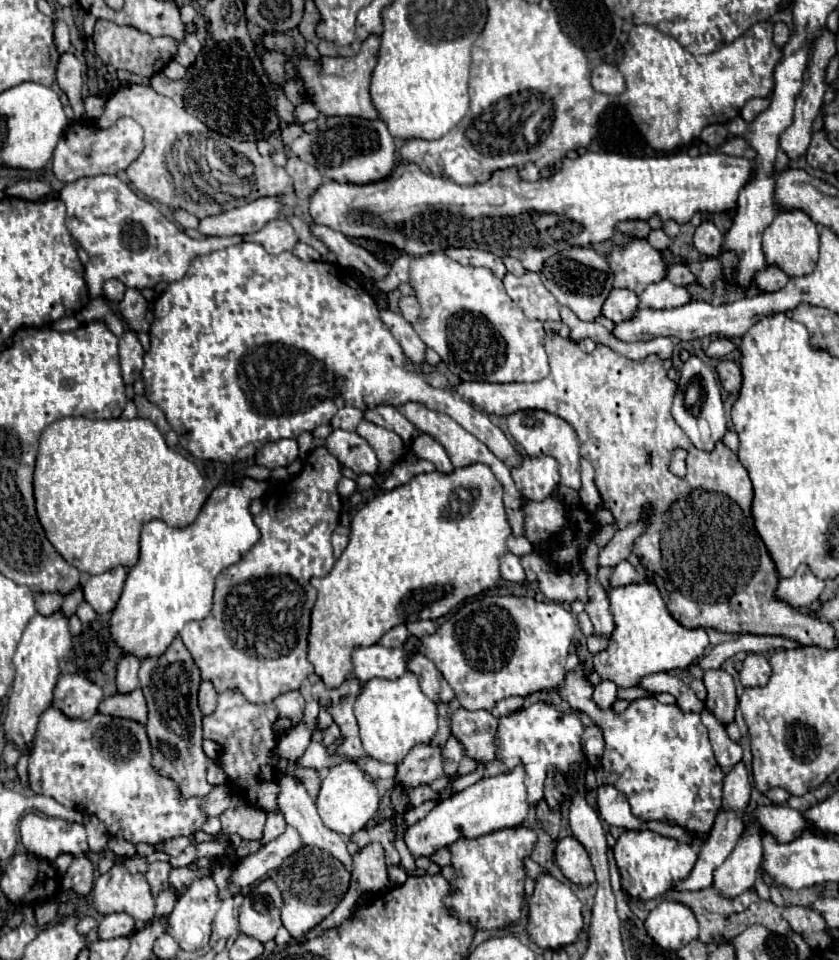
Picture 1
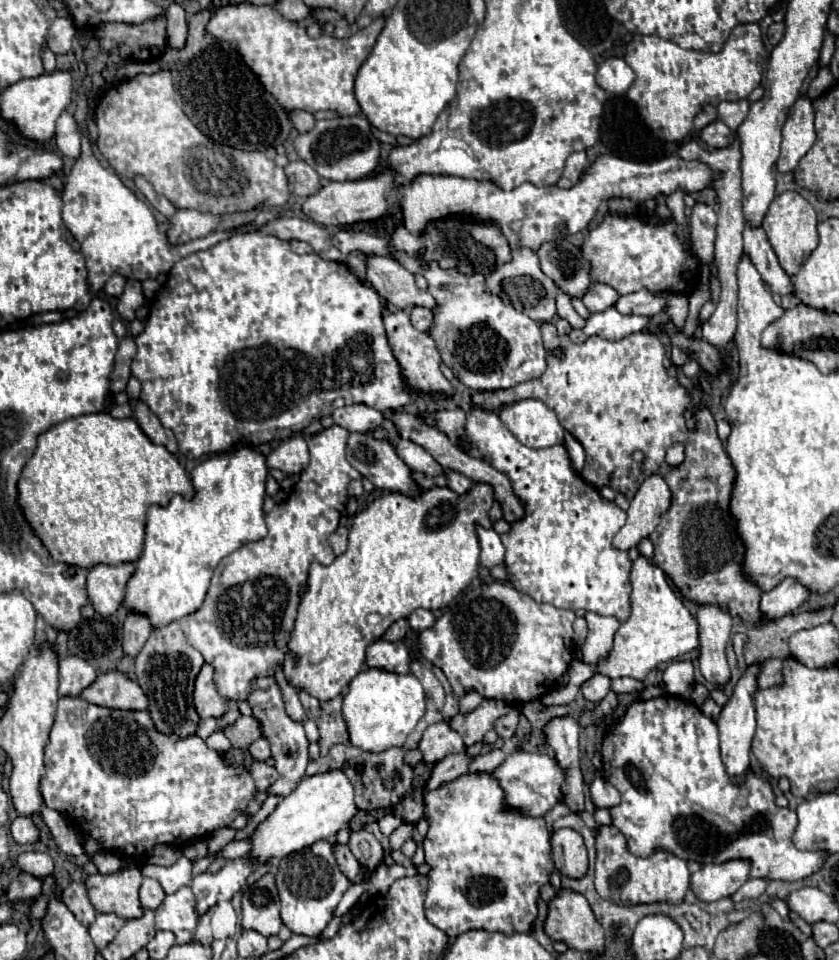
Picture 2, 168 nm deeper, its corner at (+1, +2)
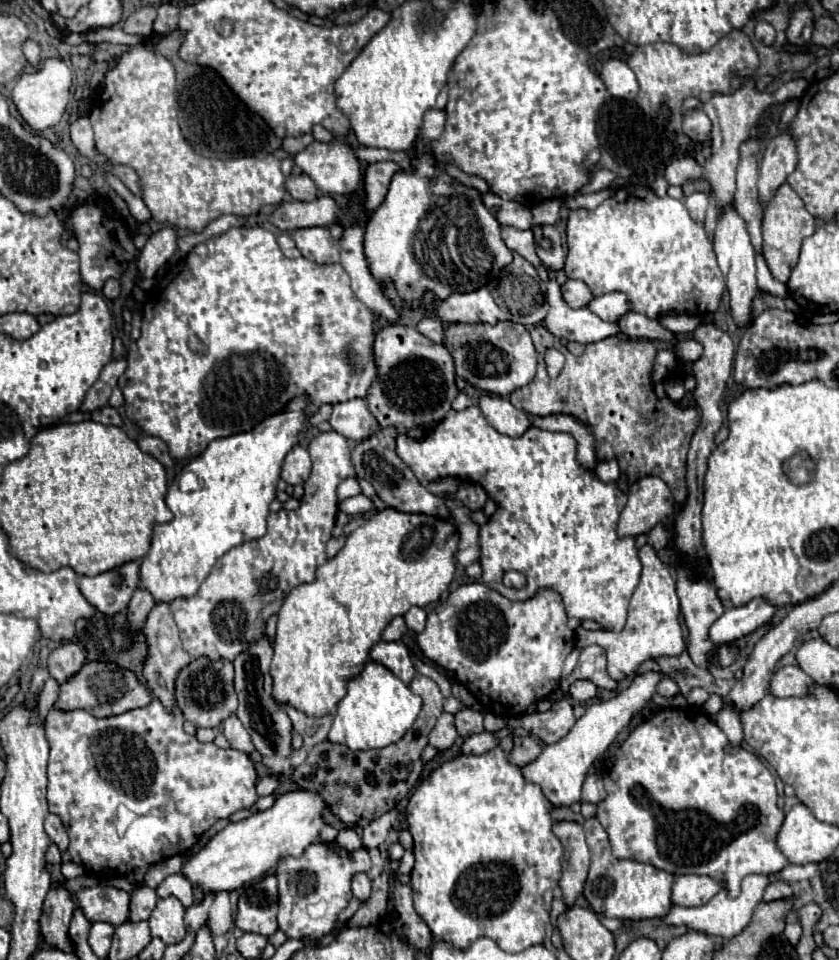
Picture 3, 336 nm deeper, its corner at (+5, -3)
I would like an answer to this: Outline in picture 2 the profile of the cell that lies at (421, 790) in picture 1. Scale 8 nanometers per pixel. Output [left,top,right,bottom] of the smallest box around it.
[428,750,474,790]

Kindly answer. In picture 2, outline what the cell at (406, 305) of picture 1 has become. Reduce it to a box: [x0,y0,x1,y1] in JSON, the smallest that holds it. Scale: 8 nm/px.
[410,308,434,332]

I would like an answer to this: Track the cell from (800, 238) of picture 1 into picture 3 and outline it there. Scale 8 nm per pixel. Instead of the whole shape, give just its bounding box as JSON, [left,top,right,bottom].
[762,183,816,283]

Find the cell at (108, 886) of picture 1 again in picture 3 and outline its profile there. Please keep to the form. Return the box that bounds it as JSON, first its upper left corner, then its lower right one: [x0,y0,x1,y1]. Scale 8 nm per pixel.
[76,885,130,927]

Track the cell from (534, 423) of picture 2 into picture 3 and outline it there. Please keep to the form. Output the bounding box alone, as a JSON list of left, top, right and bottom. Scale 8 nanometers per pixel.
[480,395,532,437]

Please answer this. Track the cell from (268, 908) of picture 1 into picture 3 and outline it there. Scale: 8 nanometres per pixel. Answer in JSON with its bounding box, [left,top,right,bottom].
[236,875,278,937]

